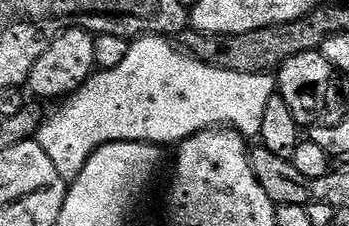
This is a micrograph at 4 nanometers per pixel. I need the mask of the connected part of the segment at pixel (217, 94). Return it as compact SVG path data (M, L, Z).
M136 37L130 42L128 55L121 65L112 69L99 69L92 73L85 84L62 102L56 113L48 112L39 127L37 140L45 155L53 159L57 175L67 182L77 179L85 163L102 145L118 141L148 141L151 145L166 147L182 143L187 137L202 129L230 127L239 130L248 139L258 138L265 107L277 92L277 81L272 74L245 75L237 71L225 71L221 67L198 61L182 48L171 46L166 37Z

